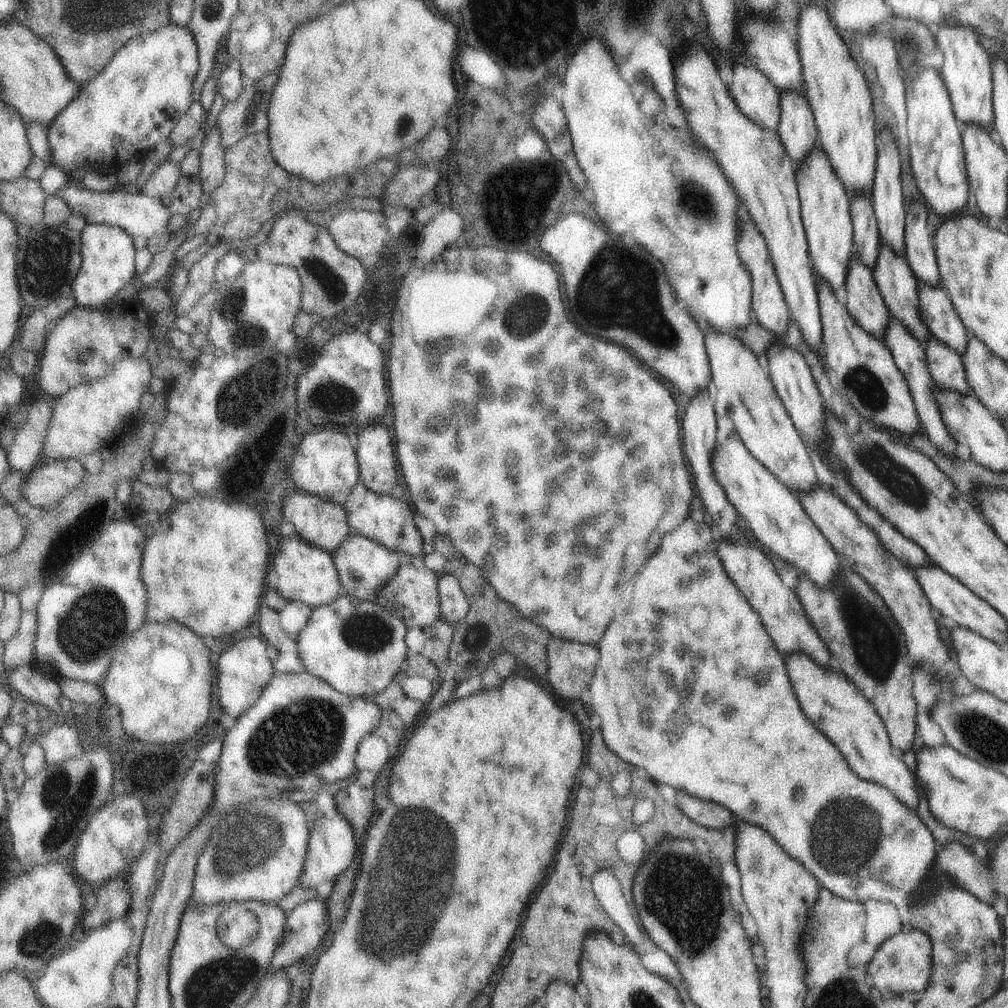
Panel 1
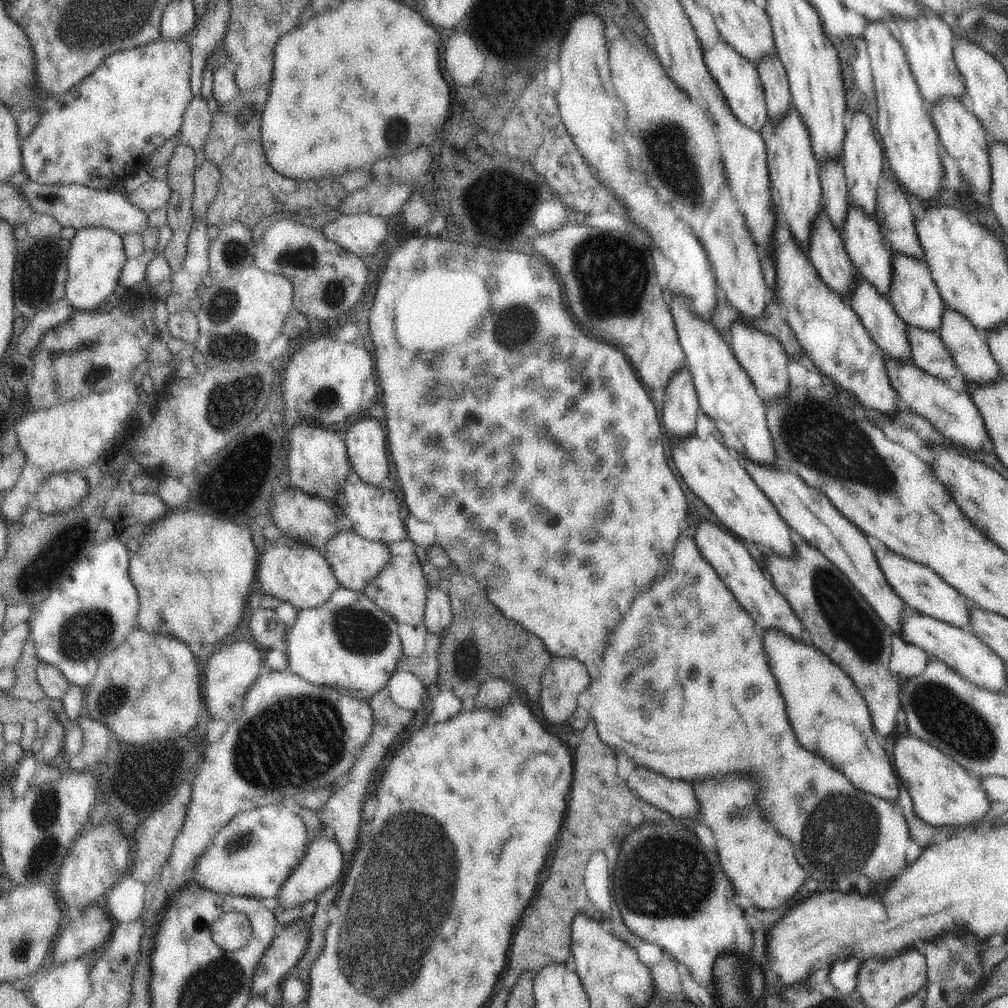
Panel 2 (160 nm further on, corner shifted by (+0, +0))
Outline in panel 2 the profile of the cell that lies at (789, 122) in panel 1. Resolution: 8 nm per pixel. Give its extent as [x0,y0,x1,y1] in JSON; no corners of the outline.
[753,55,790,122]

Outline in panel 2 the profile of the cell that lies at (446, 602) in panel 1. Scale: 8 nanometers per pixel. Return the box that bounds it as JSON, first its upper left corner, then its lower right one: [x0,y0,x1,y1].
[423,588,453,637]

